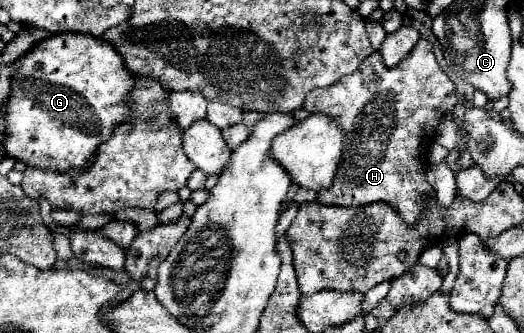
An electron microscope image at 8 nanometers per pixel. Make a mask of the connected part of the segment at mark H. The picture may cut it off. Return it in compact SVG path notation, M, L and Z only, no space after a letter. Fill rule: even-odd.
M425 38L417 42L405 62L393 68L387 68L381 62L379 52L373 52L353 74L341 78L341 82L307 94L303 108L311 114L321 112L329 116L337 126L341 126L345 134L345 150L341 156L341 166L337 168L337 174L333 178L333 186L329 190L317 192L317 202L323 206L365 206L373 202L385 202L397 210L405 226L415 226L421 218L427 216L429 200L435 198L435 190L425 178L425 172L429 168L427 154L437 138L437 126L441 118L451 112L455 104L455 84L437 64L431 44Z

